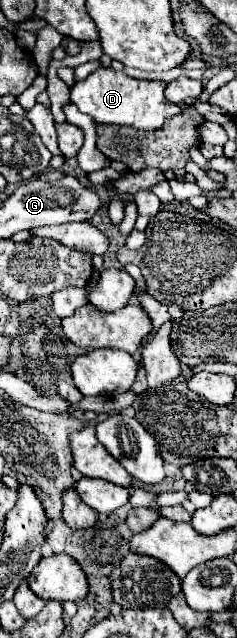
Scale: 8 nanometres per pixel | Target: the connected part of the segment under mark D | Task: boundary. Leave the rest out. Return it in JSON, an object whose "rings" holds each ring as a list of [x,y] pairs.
{"rings":[[[100,68],[92,72],[86,80],[74,82],[70,88],[70,100],[78,106],[80,112],[92,116],[102,124],[126,124],[136,130],[156,130],[170,116],[182,114],[183,109],[166,100],[164,96],[166,82],[162,80],[136,80],[124,72],[114,72],[112,68]]]}

